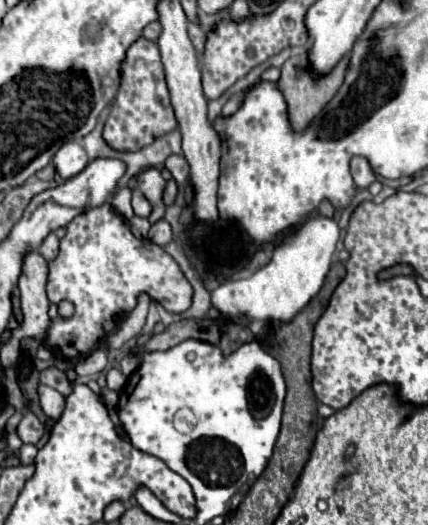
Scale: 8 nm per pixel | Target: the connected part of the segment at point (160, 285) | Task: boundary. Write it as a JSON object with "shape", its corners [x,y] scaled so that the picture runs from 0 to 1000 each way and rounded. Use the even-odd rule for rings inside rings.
{"shape":[[[243,387],[234,394],[206,398],[173,413],[159,432],[154,448],[140,455],[140,482],[126,497],[117,497],[117,524],[107,539],[107,558],[117,573],[117,623],[107,634],[107,653],[121,665],[121,672],[164,691],[182,691],[187,684],[206,680],[215,669],[229,665],[234,650],[248,642],[248,634],[262,630],[262,611],[276,611],[280,604],[294,604],[318,585],[318,566],[336,554],[350,562],[355,573],[374,577],[397,596],[425,596],[449,581],[453,550],[430,528],[421,505],[383,478],[383,470],[355,463],[350,455],[322,455],[308,448],[304,425],[280,413],[257,387]],[[154,570],[173,577],[173,600],[164,608],[145,608],[131,596],[131,581]]]}

